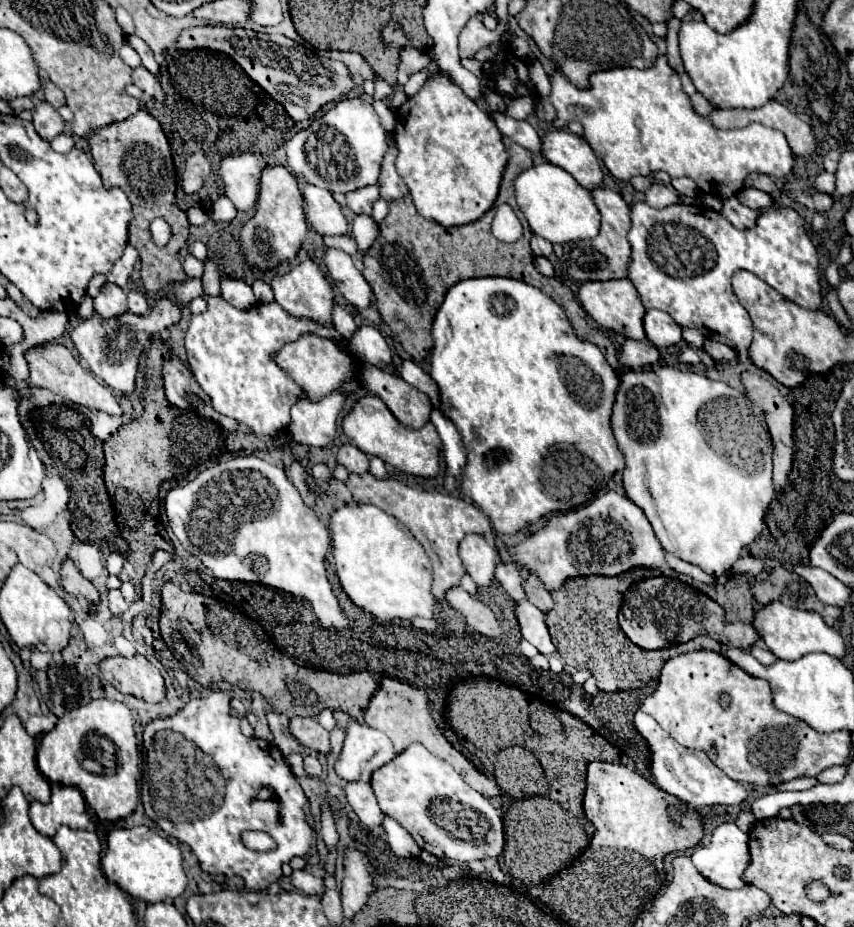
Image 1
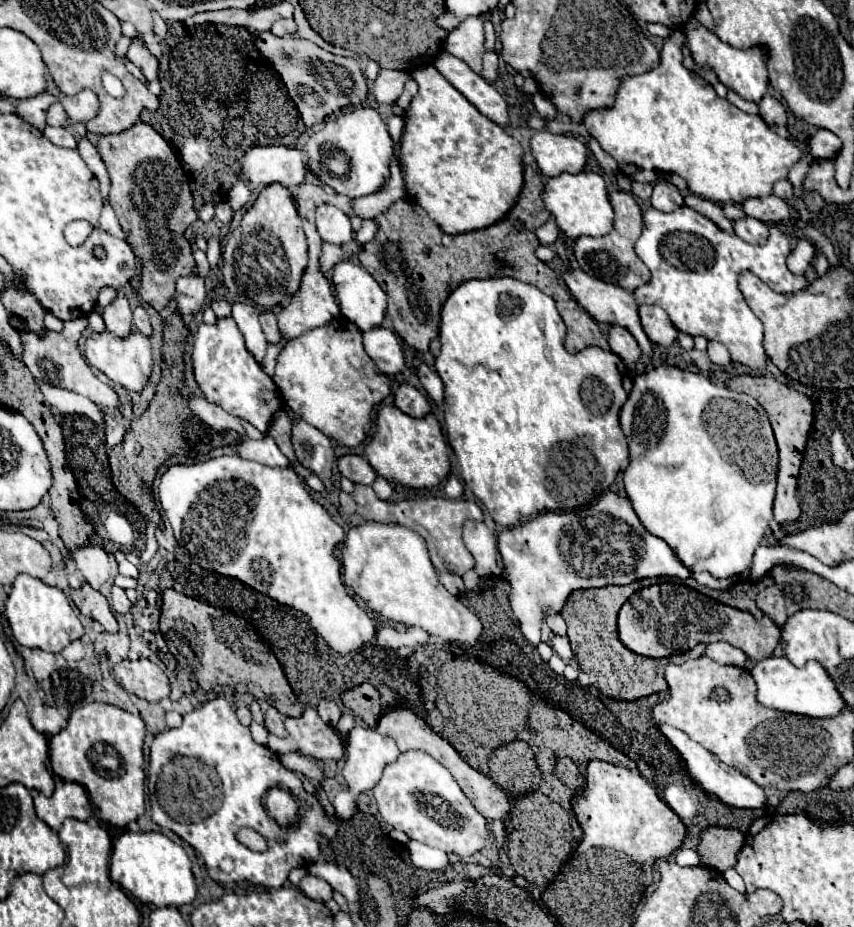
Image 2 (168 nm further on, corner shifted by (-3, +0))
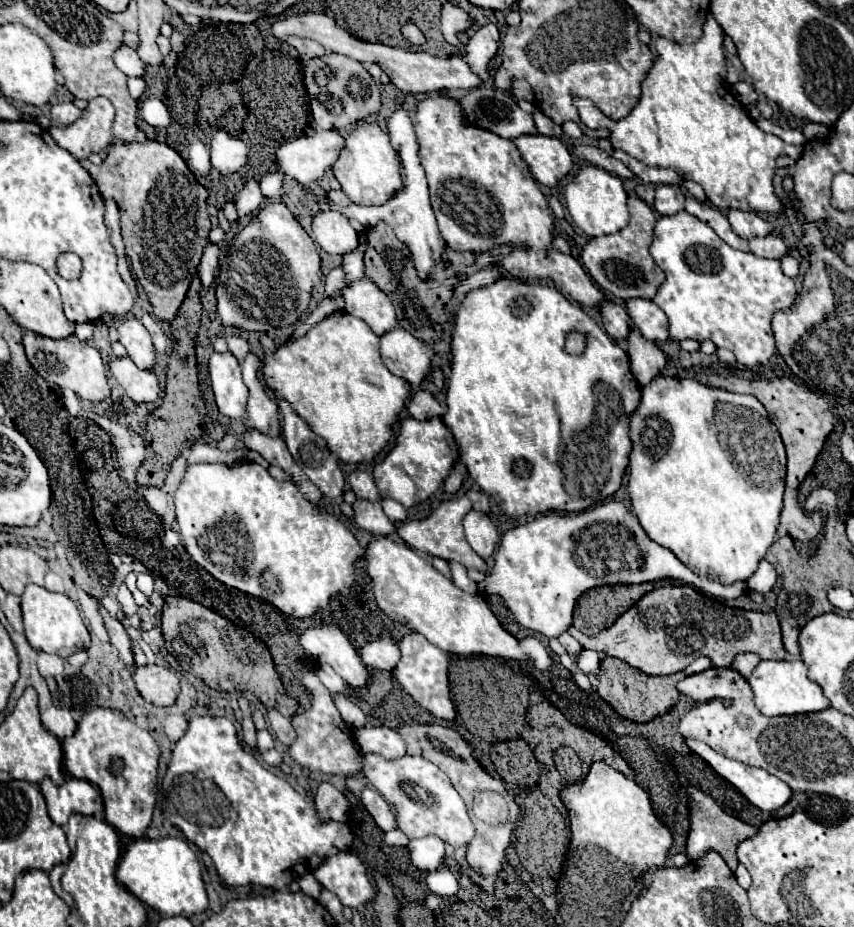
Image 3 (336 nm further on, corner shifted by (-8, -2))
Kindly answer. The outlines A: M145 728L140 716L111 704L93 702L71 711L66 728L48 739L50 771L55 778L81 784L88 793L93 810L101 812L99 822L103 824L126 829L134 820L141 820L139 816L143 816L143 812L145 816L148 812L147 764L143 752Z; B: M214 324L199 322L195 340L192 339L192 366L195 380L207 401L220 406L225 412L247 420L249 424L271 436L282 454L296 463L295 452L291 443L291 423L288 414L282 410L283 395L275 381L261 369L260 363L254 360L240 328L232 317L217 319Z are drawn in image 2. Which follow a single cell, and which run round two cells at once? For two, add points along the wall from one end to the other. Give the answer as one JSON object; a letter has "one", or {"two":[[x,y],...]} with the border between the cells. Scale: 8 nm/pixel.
{"A":"one","B":{"two":[[281,410],[278,410],[272,416],[266,433]]}}

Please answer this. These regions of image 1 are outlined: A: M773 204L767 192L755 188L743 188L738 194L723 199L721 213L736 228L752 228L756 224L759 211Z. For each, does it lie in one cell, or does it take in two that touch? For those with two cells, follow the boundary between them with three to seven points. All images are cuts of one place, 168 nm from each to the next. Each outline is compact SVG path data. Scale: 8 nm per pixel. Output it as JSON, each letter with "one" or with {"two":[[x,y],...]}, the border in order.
{"A":{"two":[[734,195],[746,205],[758,211]]}}

